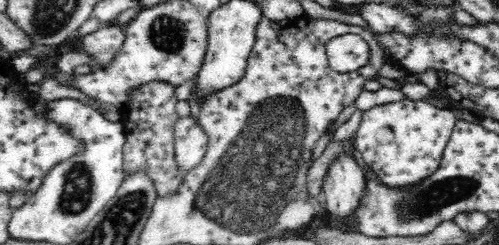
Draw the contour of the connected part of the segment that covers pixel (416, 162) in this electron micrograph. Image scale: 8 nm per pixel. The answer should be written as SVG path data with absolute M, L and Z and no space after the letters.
M405 98L375 105L363 112L362 121L353 134L356 150L381 184L404 192L439 169L456 121L453 108L437 108L421 100Z

